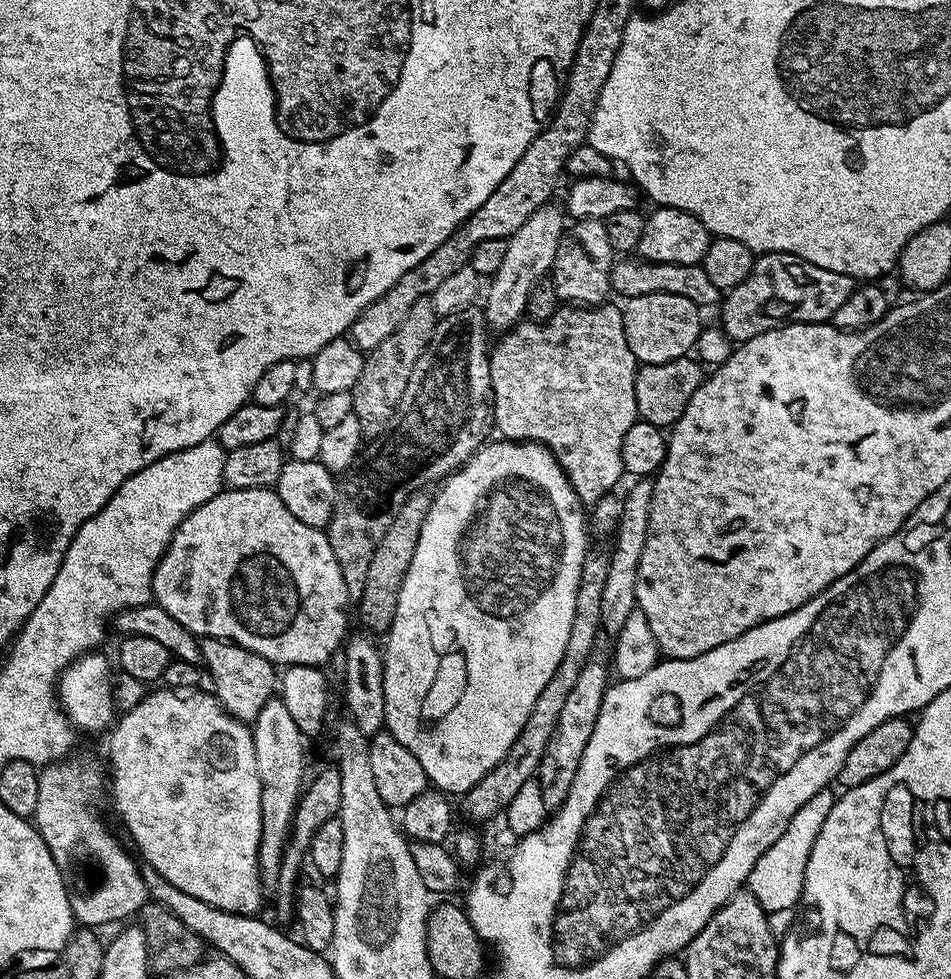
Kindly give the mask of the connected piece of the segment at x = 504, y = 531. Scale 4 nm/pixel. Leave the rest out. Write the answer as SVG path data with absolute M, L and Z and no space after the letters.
M503 438L497 439L497 441L497 444L488 442L479 448L476 454L468 459L468 463L463 468L456 469L439 485L439 488L441 487L440 493L435 493L432 496L432 505L426 514L426 522L422 522L422 534L418 534L418 550L414 550L410 570L406 570L406 582L402 582L402 594L398 594L398 610L394 614L394 622L389 626L386 633L388 645L385 643L382 648L384 654L384 693L386 694L386 714L384 715L386 730L394 739L402 742L402 746L406 746L406 750L410 750L410 754L414 754L414 758L418 758L418 763L421 764L422 770L426 770L429 781L445 794L453 794L452 792L463 794L469 792L478 782L482 782L482 778L486 778L486 774L490 770L494 770L494 766L498 766L498 762L502 762L502 758L506 758L510 746L514 746L518 734L526 726L526 718L530 718L530 710L534 710L534 702L538 702L546 682L550 682L550 678L554 678L554 670L558 670L558 662L562 662L566 641L570 639L570 622L574 622L574 598L578 594L578 578L582 574L582 562L590 551L590 545L588 545L590 532L586 527L585 509L582 507L580 499L576 497L576 491L570 486L564 469L552 457L552 451L542 444L517 442Z

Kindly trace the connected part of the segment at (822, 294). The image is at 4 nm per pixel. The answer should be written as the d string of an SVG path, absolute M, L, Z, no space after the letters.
M765 252L757 255L744 281L729 289L719 305L719 327L732 342L743 342L782 324L823 324L858 287L854 277L822 270L794 254Z

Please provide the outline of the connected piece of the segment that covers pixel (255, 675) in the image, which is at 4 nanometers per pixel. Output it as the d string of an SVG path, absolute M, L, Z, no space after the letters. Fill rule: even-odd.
M206 636L199 641L199 645L200 657L203 667L206 669L207 679L208 676L212 679L211 691L220 699L220 705L235 720L256 721L258 714L262 714L262 706L266 706L266 702L277 695L277 665L262 658L262 654L254 654L232 640L219 640ZM206 667L208 667L208 672Z

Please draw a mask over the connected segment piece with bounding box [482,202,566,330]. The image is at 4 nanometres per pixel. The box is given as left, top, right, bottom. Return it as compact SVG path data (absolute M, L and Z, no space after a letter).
M549 202L534 210L534 214L530 214L530 218L518 226L516 233L508 237L502 264L490 277L492 285L486 288L488 301L482 304L489 329L507 330L527 313L530 290L534 290L534 286L551 273L554 254L558 254L558 242L564 237L565 231L565 209L561 205L559 208L556 202Z

